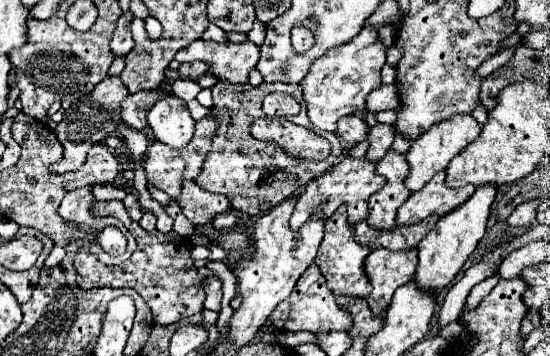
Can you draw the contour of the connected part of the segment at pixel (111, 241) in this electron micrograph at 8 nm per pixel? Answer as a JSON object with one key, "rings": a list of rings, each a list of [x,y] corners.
{"rings":[[[113,226],[105,228],[105,230],[99,234],[97,242],[99,242],[99,244],[103,246],[103,250],[105,250],[107,254],[111,254],[111,256],[123,254],[123,252],[125,252],[125,246],[127,246],[127,240],[125,240],[125,236],[121,234],[121,230],[119,230],[119,228],[113,228]]]}

